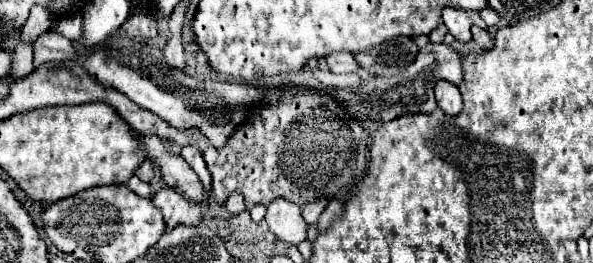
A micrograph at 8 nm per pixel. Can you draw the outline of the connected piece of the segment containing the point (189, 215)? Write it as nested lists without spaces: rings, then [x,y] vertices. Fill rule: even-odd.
[[[162,188],[160,192],[156,192],[150,202],[160,208],[166,228],[176,228],[180,224],[184,226],[198,226],[202,220],[202,214],[208,210],[206,204],[192,204],[190,200],[186,200],[184,196],[180,196],[176,190],[170,188]]]

